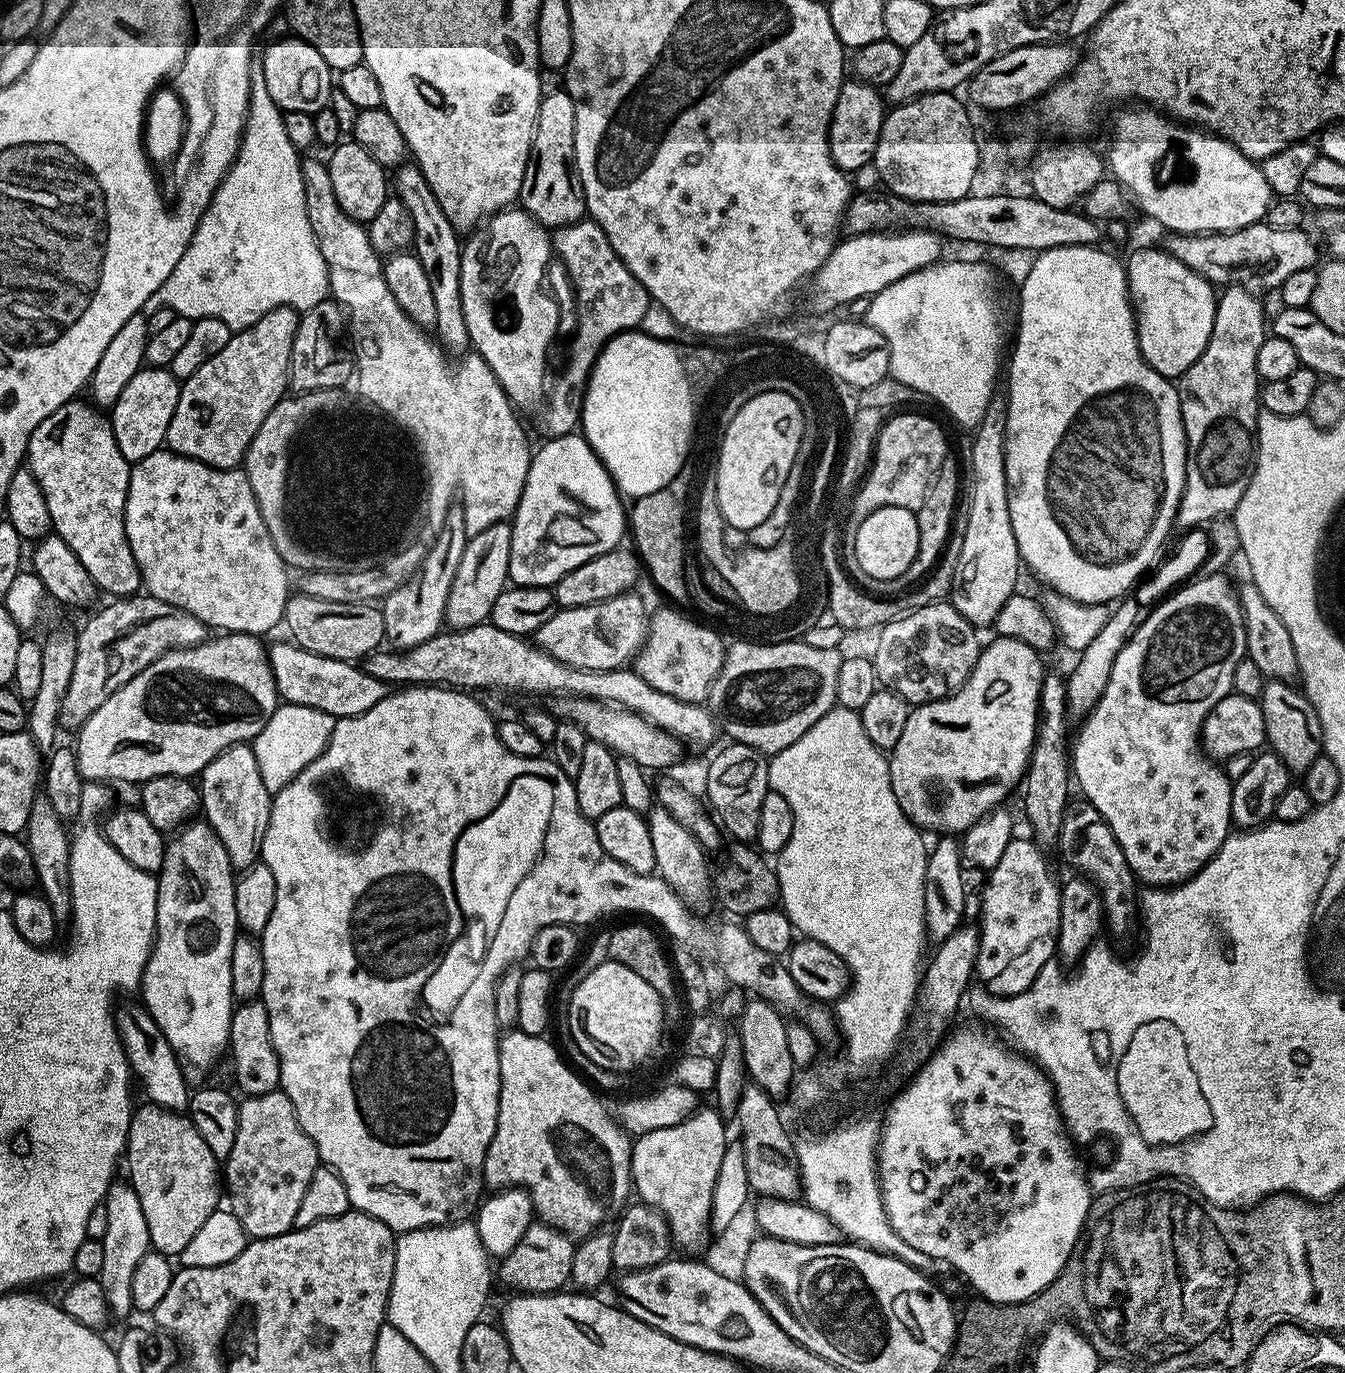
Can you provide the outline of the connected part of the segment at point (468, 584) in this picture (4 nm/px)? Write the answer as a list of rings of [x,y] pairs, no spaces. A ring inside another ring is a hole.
[[[508,522],[489,526],[482,530],[482,534],[468,537],[466,550],[462,550],[462,562],[458,562],[458,574],[454,576],[454,586],[450,588],[450,598],[444,611],[444,619],[449,629],[483,624],[491,617],[494,602],[498,602],[498,594],[502,594],[509,583],[511,537],[512,526]]]

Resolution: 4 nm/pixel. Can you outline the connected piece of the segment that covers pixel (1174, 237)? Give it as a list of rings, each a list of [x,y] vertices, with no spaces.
[[[1261,222],[1233,232],[1206,232],[1202,236],[1174,232],[1165,237],[1162,241],[1164,251],[1178,258],[1178,262],[1190,266],[1190,270],[1206,278],[1209,284],[1245,288],[1257,294],[1265,294],[1271,288],[1272,291],[1279,290],[1290,274],[1298,274],[1298,270],[1306,270],[1317,263],[1318,245],[1303,227],[1278,230],[1267,222]]]

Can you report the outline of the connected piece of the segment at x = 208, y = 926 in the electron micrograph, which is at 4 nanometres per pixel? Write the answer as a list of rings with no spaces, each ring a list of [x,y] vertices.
[[[196,819],[185,823],[167,841],[164,849],[164,861],[156,876],[156,938],[152,942],[152,953],[144,967],[138,992],[144,995],[142,1003],[154,1018],[158,1030],[162,1030],[166,1042],[170,1042],[175,1050],[176,1059],[185,1065],[204,1068],[221,1049],[228,1048],[234,1007],[230,962],[238,925],[234,910],[236,876],[226,854],[226,846],[222,846],[215,830],[207,822]]]

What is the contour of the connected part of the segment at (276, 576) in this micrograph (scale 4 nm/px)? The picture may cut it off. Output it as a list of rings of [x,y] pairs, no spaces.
[[[167,450],[155,452],[146,458],[135,461],[131,465],[131,469],[128,497],[124,507],[124,525],[126,526],[126,538],[130,542],[130,550],[134,554],[134,562],[138,562],[143,591],[170,606],[178,606],[182,610],[194,614],[194,618],[207,624],[209,629],[219,630],[224,634],[248,632],[251,636],[260,636],[265,634],[264,632],[270,631],[275,624],[279,625],[284,619],[284,607],[288,605],[290,595],[290,589],[288,589],[289,569],[270,538],[270,530],[266,530],[266,522],[262,518],[256,495],[250,486],[248,473],[239,467],[215,468],[209,464],[198,462],[194,458],[179,456],[176,452]]]

